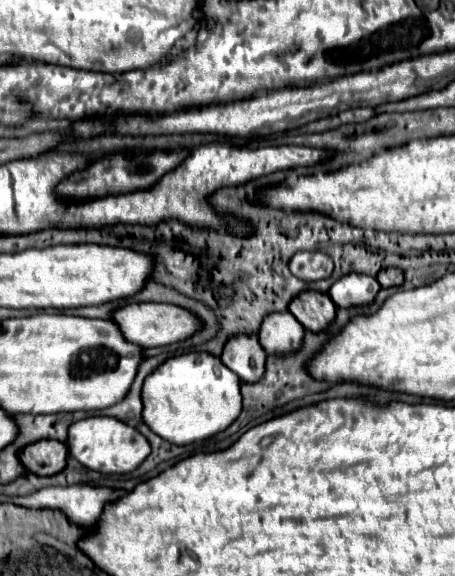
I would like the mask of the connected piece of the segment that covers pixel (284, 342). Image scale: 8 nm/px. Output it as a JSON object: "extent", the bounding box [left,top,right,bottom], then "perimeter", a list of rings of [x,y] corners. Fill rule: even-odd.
{"extent":[260,312,304,356],"perimeter":[[[290,312],[268,314],[260,326],[260,344],[270,356],[288,356],[304,344],[304,326]]]}

